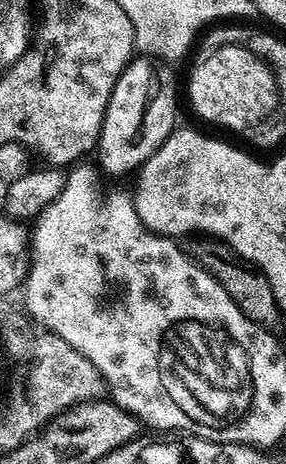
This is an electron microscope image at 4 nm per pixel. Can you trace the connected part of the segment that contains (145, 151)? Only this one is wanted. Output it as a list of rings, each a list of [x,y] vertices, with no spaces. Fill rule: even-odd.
[[[136,56],[118,76],[118,80],[114,84],[114,92],[110,92],[110,104],[106,108],[106,116],[98,143],[98,155],[100,154],[98,166],[105,175],[128,173],[131,175],[133,172],[139,171],[146,159],[154,156],[156,149],[171,136],[173,130],[177,129],[176,82],[168,70],[171,69],[157,64],[151,57]]]

